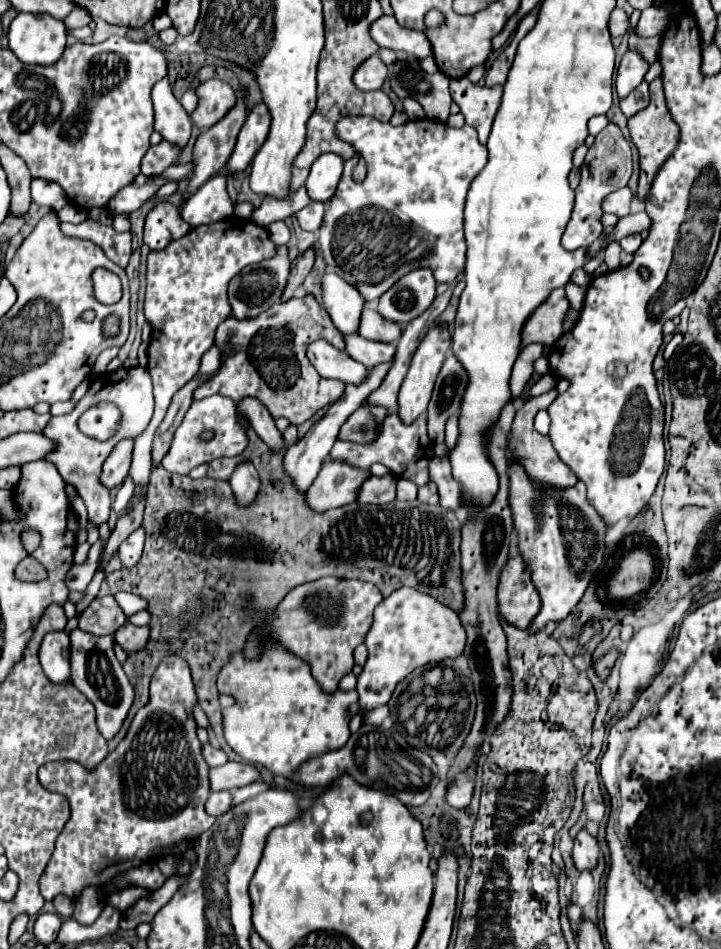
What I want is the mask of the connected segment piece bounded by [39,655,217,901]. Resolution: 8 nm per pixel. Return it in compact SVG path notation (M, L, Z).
M169 655L169 657L165 657L165 659L161 661L161 665L157 667L157 671L155 671L155 675L153 675L153 681L151 681L151 699L149 699L149 703L147 703L143 709L137 711L137 715L135 715L133 721L131 721L131 727L129 727L127 735L125 735L123 741L117 745L117 749L115 749L113 753L109 753L95 769L85 769L85 767L83 767L81 763L77 763L77 761L51 761L51 763L45 763L45 765L39 767L39 781L41 781L41 785L43 785L47 791L65 795L67 801L69 801L69 805L71 805L71 817L69 817L69 821L65 823L65 829L61 831L61 835L57 837L55 853L53 853L53 857L51 857L51 861L49 861L49 865L47 865L47 869L43 871L41 881L39 881L39 885L41 885L41 895L43 895L47 901L51 901L51 899L53 899L55 895L59 895L59 893L77 899L77 897L81 895L81 891L87 889L87 887L101 887L101 889L107 889L109 883L111 883L115 877L119 877L123 871L129 871L129 869L133 869L133 867L141 867L143 863L153 861L153 859L157 857L157 853L163 853L163 851L167 851L167 849L173 849L173 847L177 847L177 845L181 845L181 843L193 843L205 829L209 829L209 827L217 821L217 817L211 817L211 815L207 815L207 811L205 811L205 803L207 803L207 799L209 799L209 795L211 795L211 787L209 787L209 765L207 765L205 759L203 759L201 741L197 739L197 723L195 723L195 719L193 719L193 715L191 715L191 709L193 709L195 705L199 705L199 703L197 703L197 693L195 693L195 689L193 689L193 681L191 681L191 673L189 673L187 661L181 659L181 657L177 657L177 655Z

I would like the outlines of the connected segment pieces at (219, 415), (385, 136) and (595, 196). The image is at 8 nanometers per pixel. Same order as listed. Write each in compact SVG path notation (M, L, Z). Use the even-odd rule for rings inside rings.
M213 395L213 397L191 403L181 425L175 429L171 449L167 451L167 455L161 463L171 473L189 475L189 471L195 469L197 465L209 463L217 457L235 457L239 453L243 453L245 447L247 447L247 435L245 435L245 429L241 429L241 425L237 425L233 401L229 401L227 397L221 397L221 395ZM205 431L213 431L213 437L207 441L201 437Z
M343 117L335 129L337 137L351 143L367 165L363 181L353 179L357 159L345 161L343 177L337 185L337 193L331 199L331 207L325 213L319 229L319 247L327 261L327 267L357 287L365 301L381 297L395 281L405 273L429 265L437 283L455 283L457 275L465 271L467 243L463 235L463 207L473 177L487 165L489 151L477 139L477 131L469 125L453 129L441 121L415 119L399 127L381 123L373 117Z
M609 123L593 141L593 145L587 151L585 163L581 167L581 183L575 189L575 209L571 215L571 221L567 223L567 231L563 235L563 247L573 251L577 247L589 247L595 239L599 239L599 235L603 233L603 225L601 225L601 201L605 199L605 195L621 189L627 185L629 177L631 177L631 147L625 141L625 137L621 135L619 125Z

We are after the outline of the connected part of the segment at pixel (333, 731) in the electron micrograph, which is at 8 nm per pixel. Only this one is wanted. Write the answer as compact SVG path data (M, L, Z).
M267 645L265 653L257 661L243 659L243 653L233 655L233 659L221 669L217 681L219 693L227 693L235 697L235 705L231 709L223 709L223 725L225 725L225 739L245 761L267 767L273 775L283 775L291 779L299 767L313 759L321 757L333 749L341 749L349 739L349 713L347 707L359 701L355 691L335 691L327 695L321 691L317 681L311 677L309 665L303 663L299 657L287 653L279 645Z

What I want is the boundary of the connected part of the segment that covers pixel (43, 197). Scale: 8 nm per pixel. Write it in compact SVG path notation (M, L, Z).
M33 179L31 181L31 197L37 205L43 205L53 211L63 209L69 203L65 191L57 183L47 181L47 179Z

